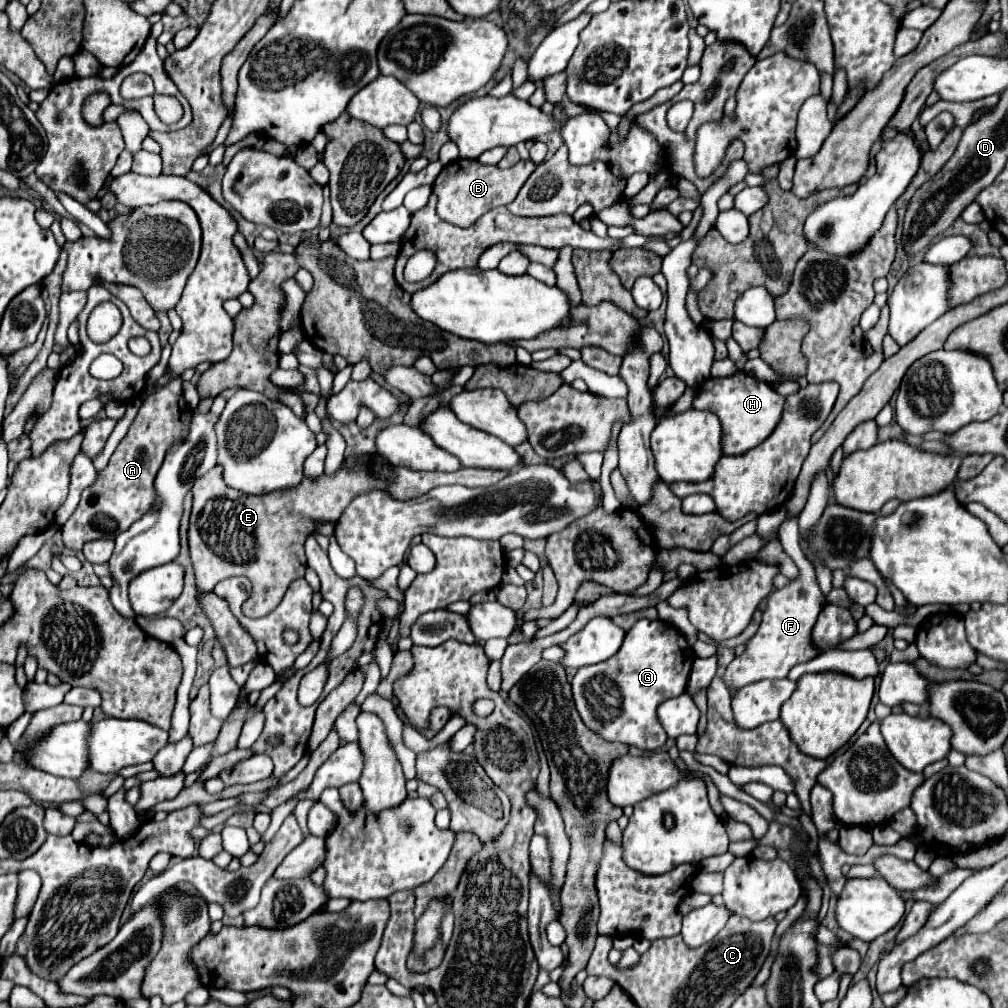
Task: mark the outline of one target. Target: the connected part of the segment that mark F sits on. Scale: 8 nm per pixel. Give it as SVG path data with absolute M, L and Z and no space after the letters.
M797 517L783 521L783 525L779 527L779 539L781 539L785 553L797 565L799 577L793 579L789 585L775 589L767 597L767 605L763 609L763 621L761 621L759 631L755 633L753 639L749 639L745 653L741 657L735 657L729 663L723 681L727 685L735 685L735 689L741 689L743 685L749 685L749 683L755 683L761 679L783 679L797 663L811 661L823 653L821 649L815 647L815 643L811 639L811 631L813 631L819 611L825 605L825 595L821 595L813 565L807 561L807 557L803 555L803 551L799 547Z

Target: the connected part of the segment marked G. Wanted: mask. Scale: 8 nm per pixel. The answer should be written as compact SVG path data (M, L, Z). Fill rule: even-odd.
M639 619L623 639L621 649L607 661L581 667L573 681L573 701L583 723L607 741L621 741L643 751L655 751L667 741L667 733L657 719L657 707L681 695L687 689L687 679L693 665L693 649L685 641L685 635L663 621ZM609 677L621 691L619 715L603 721L597 715L597 697L609 697Z

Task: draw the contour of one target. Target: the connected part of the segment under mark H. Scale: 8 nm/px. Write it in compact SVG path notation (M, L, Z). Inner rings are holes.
M739 371L733 377L707 379L693 399L693 409L707 409L719 417L723 431L723 455L741 455L771 435L771 429L775 429L779 413L783 411L783 397L777 395L765 381Z

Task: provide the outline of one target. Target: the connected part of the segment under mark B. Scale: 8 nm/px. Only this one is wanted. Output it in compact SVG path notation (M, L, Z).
M457 159L445 165L433 183L433 193L439 197L437 213L445 221L451 221L453 225L471 227L483 213L501 205L509 205L533 171L535 171L535 163L529 159L521 159L517 165L509 169L483 165L471 159Z

